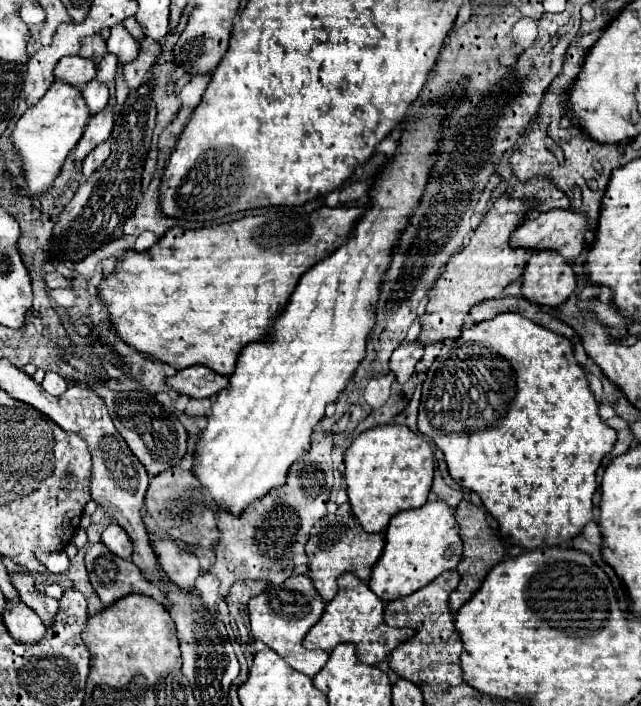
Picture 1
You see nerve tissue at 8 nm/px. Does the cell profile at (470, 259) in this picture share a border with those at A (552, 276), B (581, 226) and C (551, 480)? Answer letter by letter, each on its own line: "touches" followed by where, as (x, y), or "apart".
A: touches (526, 264)
B: touches (513, 233)
C: touches (453, 338)

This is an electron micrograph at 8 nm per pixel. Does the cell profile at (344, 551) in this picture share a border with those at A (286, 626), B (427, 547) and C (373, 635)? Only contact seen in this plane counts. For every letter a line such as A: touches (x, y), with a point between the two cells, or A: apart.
A: touches (316, 589)
B: touches (378, 559)
C: touches (344, 573)

